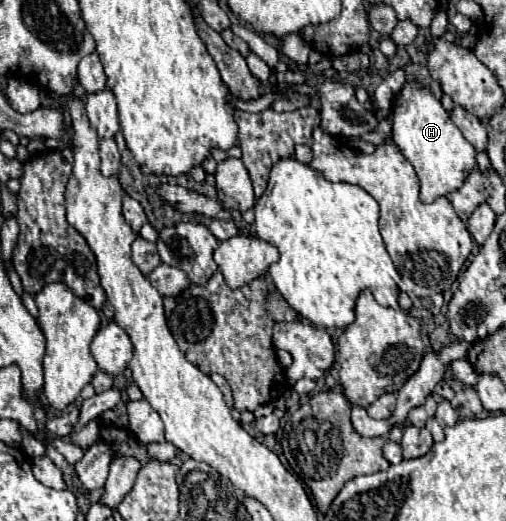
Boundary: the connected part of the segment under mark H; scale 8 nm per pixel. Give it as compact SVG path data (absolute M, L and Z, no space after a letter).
M406 81L392 111L392 141L412 163L420 179L420 199L432 203L436 197L456 191L476 167L476 149L464 139L450 113L420 81Z

